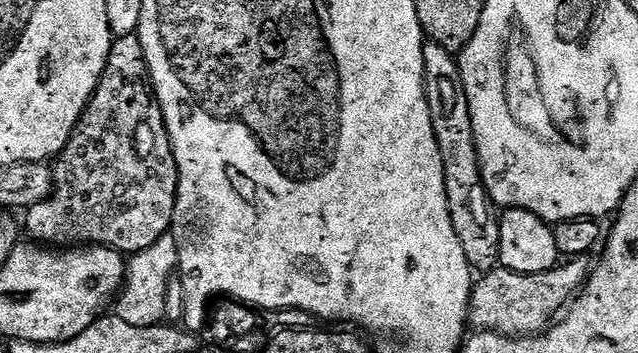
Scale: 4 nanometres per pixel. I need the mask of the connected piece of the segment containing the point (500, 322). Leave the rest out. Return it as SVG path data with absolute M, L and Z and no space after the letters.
M575 257L539 275L523 275L500 267L492 269L473 286L469 300L470 322L487 333L502 333L505 337L536 337L554 324L558 314L580 293L591 272L590 262L587 262L585 257Z

